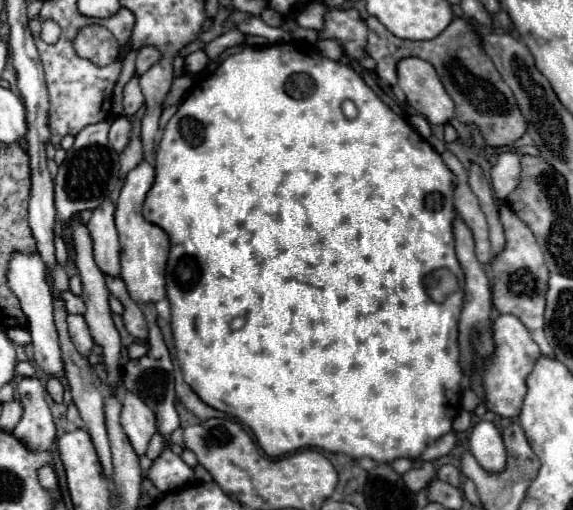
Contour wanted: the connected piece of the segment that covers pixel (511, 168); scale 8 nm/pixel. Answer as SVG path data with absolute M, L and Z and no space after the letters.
M511 151L501 153L497 165L491 169L491 181L499 201L505 201L505 197L519 185L519 175L521 175L519 155Z

